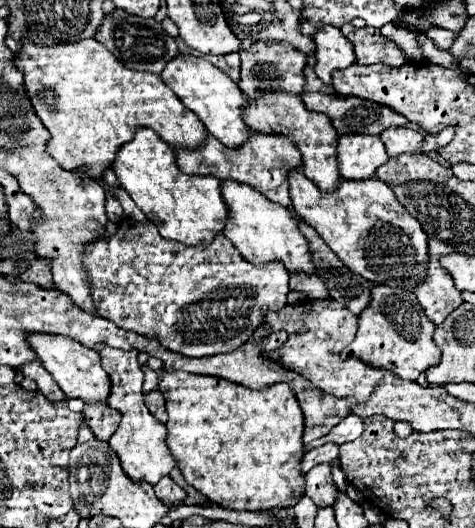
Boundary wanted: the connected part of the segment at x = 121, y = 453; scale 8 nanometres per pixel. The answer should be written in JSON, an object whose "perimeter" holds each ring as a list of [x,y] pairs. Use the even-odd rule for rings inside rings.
{"perimeter":[[[105,345],[99,351],[99,355],[101,355],[101,365],[111,379],[111,393],[109,393],[107,403],[111,407],[119,409],[119,413],[123,415],[121,425],[117,427],[117,431],[109,439],[109,445],[117,453],[117,457],[123,465],[123,471],[131,479],[135,479],[135,481],[145,479],[147,483],[155,485],[163,475],[169,475],[169,471],[177,463],[165,445],[165,435],[167,435],[165,425],[159,423],[143,403],[143,391],[141,391],[143,371],[137,363],[139,353],[137,351],[121,351],[121,349],[113,349],[113,347]]]}

